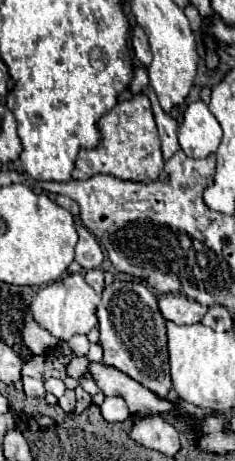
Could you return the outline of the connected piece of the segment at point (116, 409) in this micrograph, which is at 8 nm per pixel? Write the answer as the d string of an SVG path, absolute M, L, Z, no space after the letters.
M106 397L104 403L100 405L100 411L102 411L102 417L110 423L114 421L126 421L130 417L130 411L128 411L128 405L124 403L124 399L120 397Z

